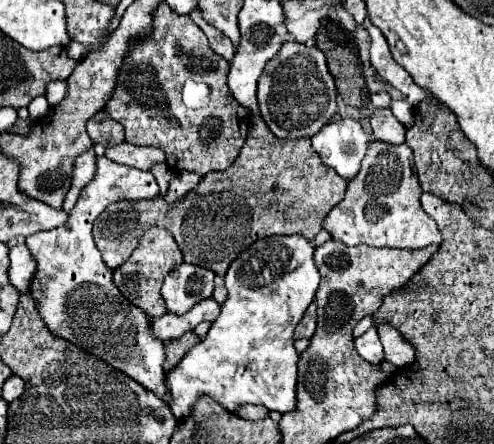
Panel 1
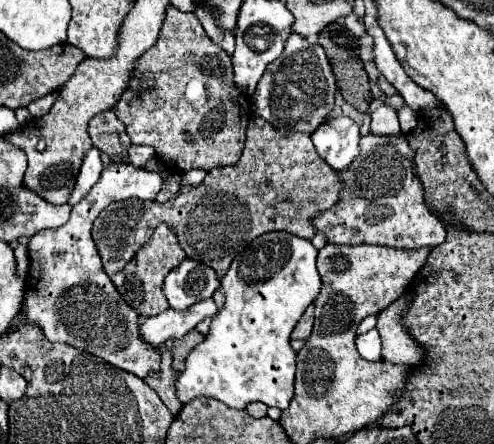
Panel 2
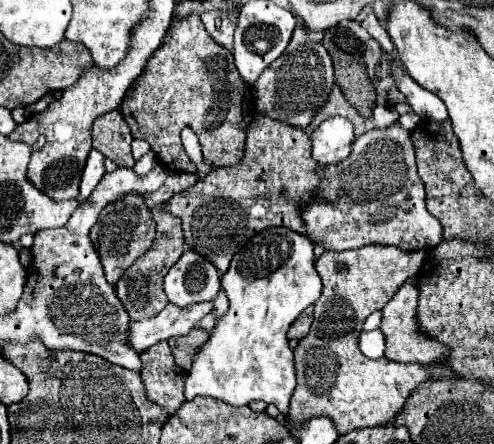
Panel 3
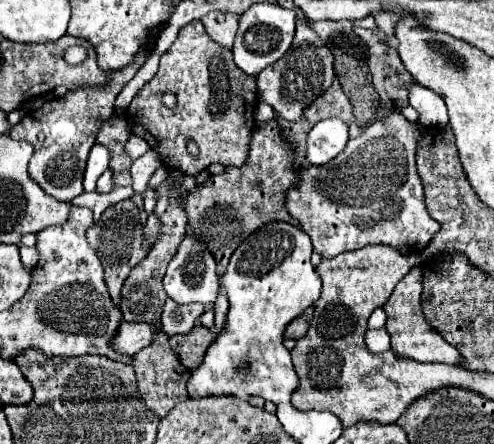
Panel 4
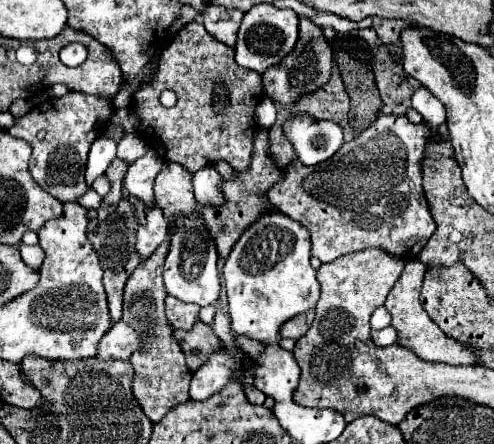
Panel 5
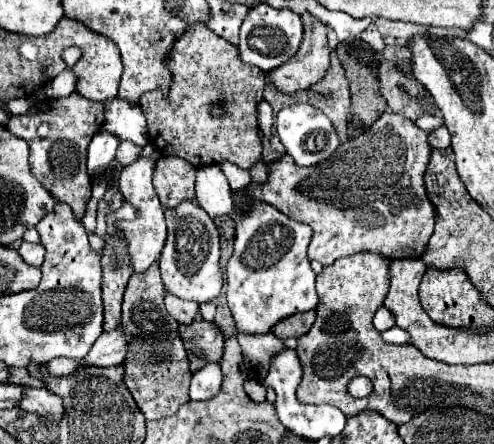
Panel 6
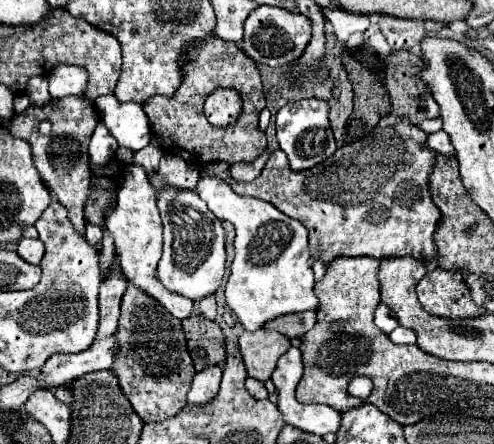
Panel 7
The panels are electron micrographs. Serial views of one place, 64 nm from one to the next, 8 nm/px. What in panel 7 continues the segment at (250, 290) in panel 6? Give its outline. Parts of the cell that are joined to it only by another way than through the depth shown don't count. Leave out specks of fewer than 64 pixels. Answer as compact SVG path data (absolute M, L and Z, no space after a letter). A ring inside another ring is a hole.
M202 176L196 192L216 218L228 220L236 228L236 256L226 282L226 304L232 308L244 330L252 332L278 316L318 308L312 260L308 254L308 230L304 224L282 214L270 202L238 196L218 176Z

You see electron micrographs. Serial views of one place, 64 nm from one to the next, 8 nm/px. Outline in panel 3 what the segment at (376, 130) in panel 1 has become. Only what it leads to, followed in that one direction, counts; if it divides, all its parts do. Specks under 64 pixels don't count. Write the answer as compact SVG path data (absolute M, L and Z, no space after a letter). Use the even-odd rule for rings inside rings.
M386 106L374 108L374 126L376 128L390 128L396 122L398 122L398 112L394 108L386 108Z

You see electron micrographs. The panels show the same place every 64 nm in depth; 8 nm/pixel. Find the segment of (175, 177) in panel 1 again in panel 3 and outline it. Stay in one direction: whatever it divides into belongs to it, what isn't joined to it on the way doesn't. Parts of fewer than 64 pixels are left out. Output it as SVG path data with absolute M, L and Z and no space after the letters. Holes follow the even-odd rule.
M185 128L181 132L181 140L186 153L197 167L197 172L194 176L198 180L202 180L212 168L203 162L201 146L196 134L190 128Z

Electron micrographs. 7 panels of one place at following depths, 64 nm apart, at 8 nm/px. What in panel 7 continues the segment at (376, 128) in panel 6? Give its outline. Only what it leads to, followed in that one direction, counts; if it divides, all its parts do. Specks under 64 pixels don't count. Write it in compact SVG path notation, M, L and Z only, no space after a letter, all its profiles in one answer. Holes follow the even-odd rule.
M388 114L380 118L380 122L370 134L338 148L328 160L304 172L292 172L292 168L288 168L288 158L284 156L284 152L276 150L268 158L260 176L252 182L246 184L234 182L228 174L226 162L212 162L204 166L204 174L214 174L226 180L236 194L266 200L286 216L300 220L310 230L310 256L314 260L320 260L322 264L330 264L340 256L372 256L372 258L412 256L432 268L436 266L434 262L436 244L432 236L440 220L440 210L432 202L428 190L428 176L434 168L436 152L426 146L426 140L428 134L418 126L414 126L410 120Z

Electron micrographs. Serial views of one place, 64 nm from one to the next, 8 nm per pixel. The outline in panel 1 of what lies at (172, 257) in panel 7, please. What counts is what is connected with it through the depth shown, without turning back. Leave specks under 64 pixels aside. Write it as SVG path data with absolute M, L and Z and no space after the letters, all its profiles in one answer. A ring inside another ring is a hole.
M180 264L166 276L162 284L162 298L166 302L168 312L180 316L186 314L200 300L210 298L212 290L214 290L212 270L192 264Z

